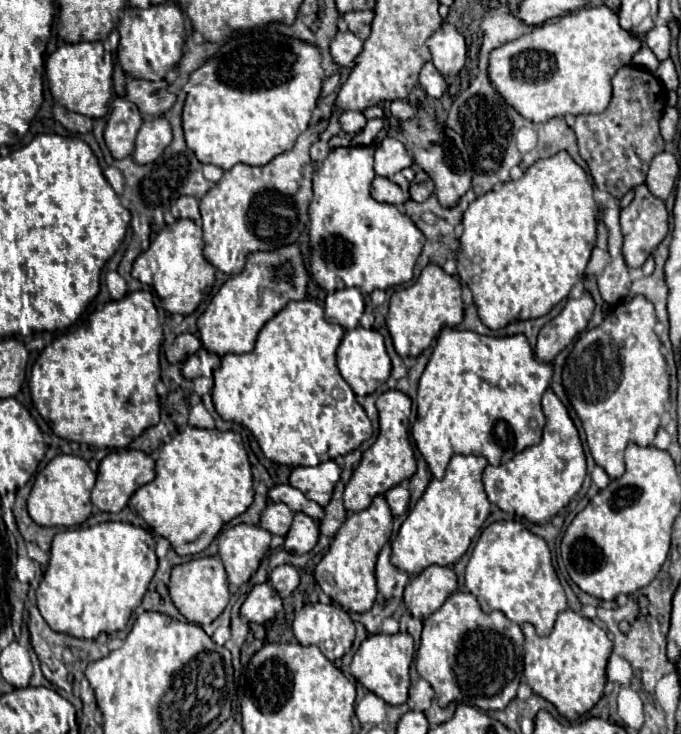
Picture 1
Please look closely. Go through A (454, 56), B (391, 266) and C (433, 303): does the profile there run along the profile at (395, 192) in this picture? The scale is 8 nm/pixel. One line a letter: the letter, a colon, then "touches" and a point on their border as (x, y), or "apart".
A: apart
B: touches (376, 199)
C: apart

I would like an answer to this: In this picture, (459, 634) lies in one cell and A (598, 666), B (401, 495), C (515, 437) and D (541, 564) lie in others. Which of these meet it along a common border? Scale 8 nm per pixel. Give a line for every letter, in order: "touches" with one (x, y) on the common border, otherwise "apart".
A: touches (522, 651)
B: apart
C: apart
D: touches (491, 611)

